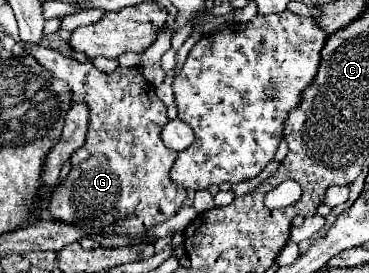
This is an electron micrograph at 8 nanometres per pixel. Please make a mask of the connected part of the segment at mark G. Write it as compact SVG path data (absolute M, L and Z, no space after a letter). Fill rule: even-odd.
M33 47L33 57L55 77L67 83L73 99L85 99L89 107L89 129L83 147L79 147L71 155L71 171L67 179L57 185L49 197L49 213L53 219L61 219L61 223L85 223L89 227L89 237L127 237L131 245L153 243L149 239L149 229L169 221L177 209L185 201L185 189L175 185L169 177L169 169L177 157L173 149L167 149L161 141L161 129L169 121L165 103L155 95L153 83L149 83L137 67L117 67L113 73L103 73L93 67L91 61L79 63L55 49L49 47ZM113 219L121 219L117 227L105 227L101 235L93 235L93 227L101 227L101 223L113 223Z

